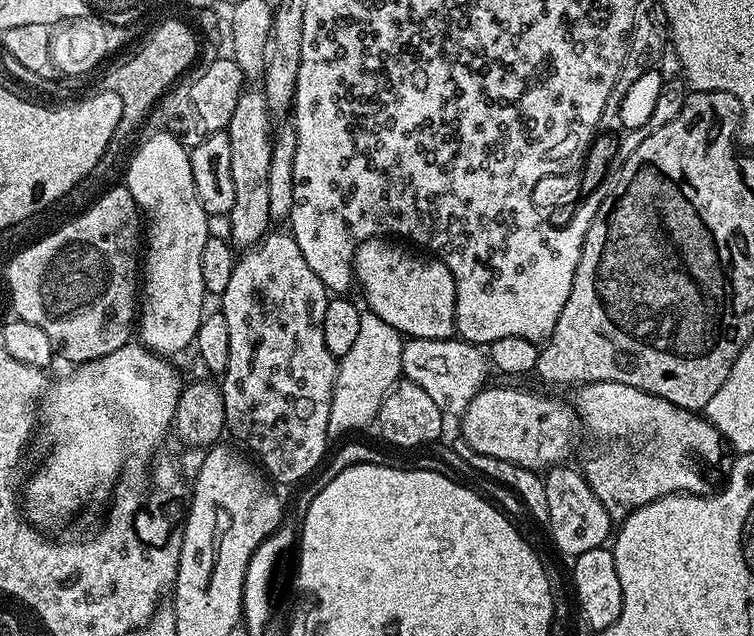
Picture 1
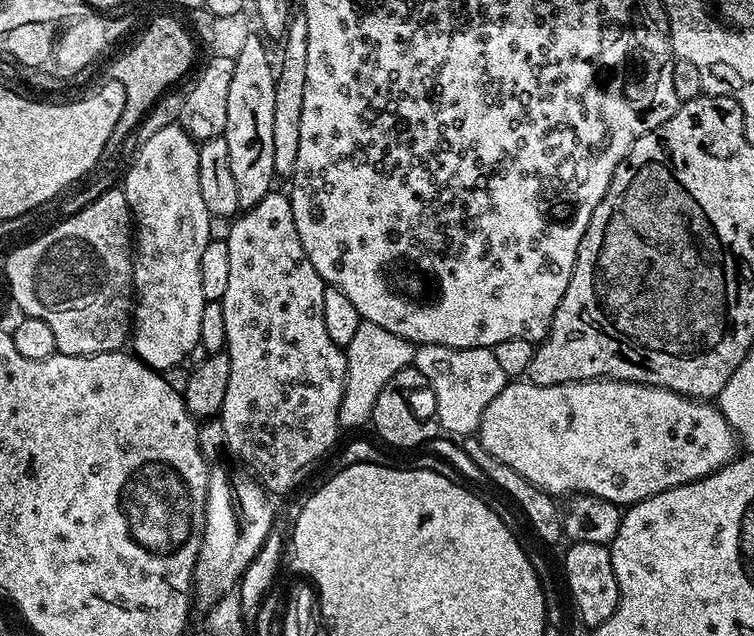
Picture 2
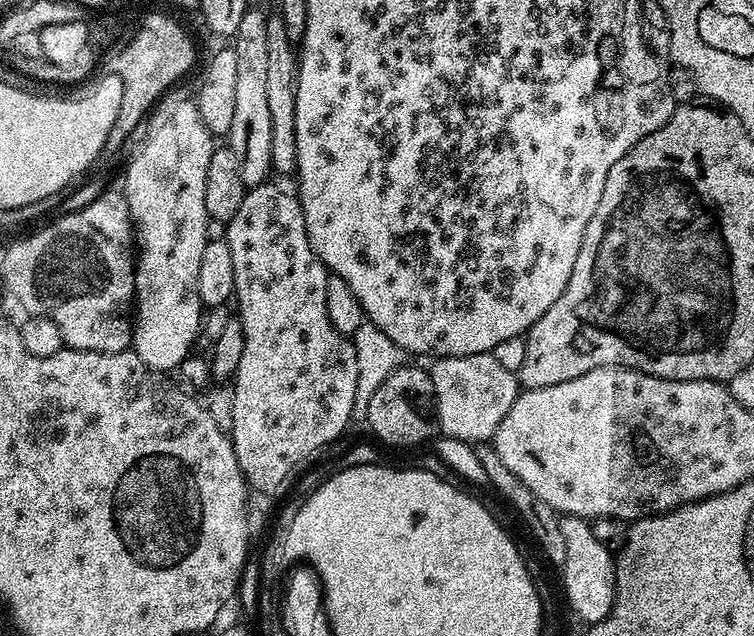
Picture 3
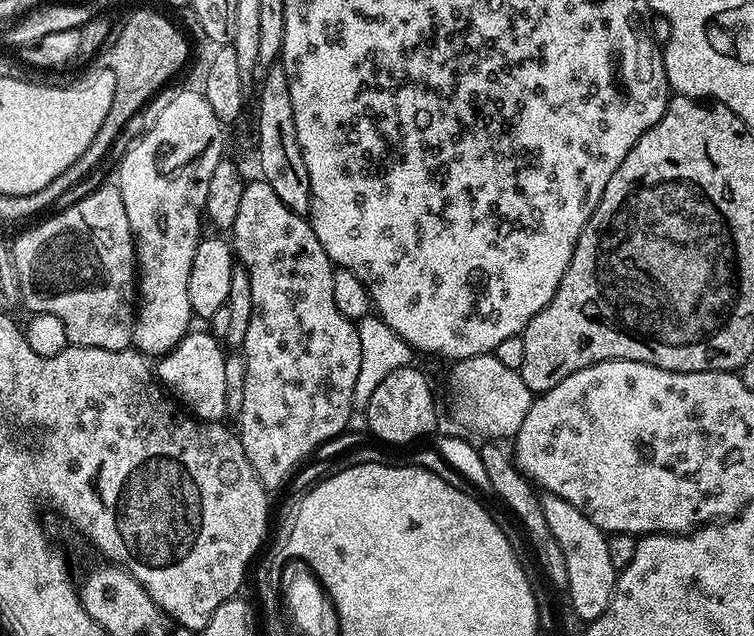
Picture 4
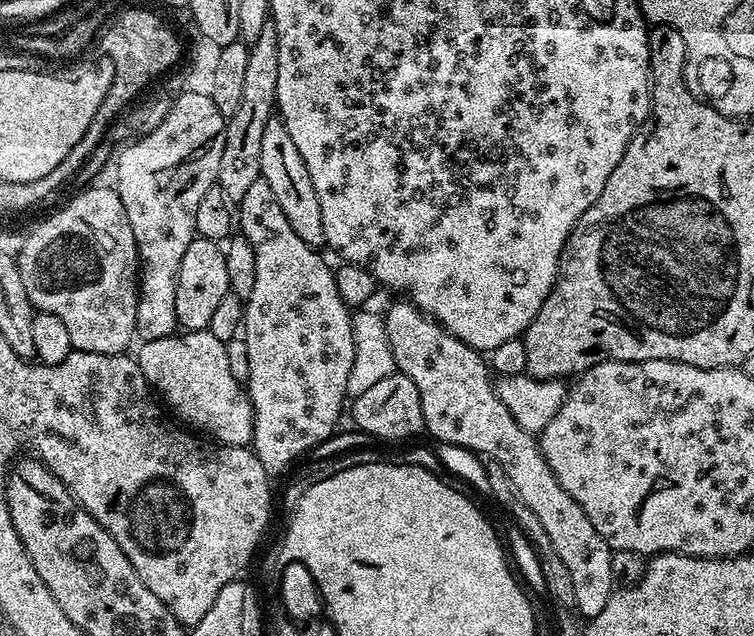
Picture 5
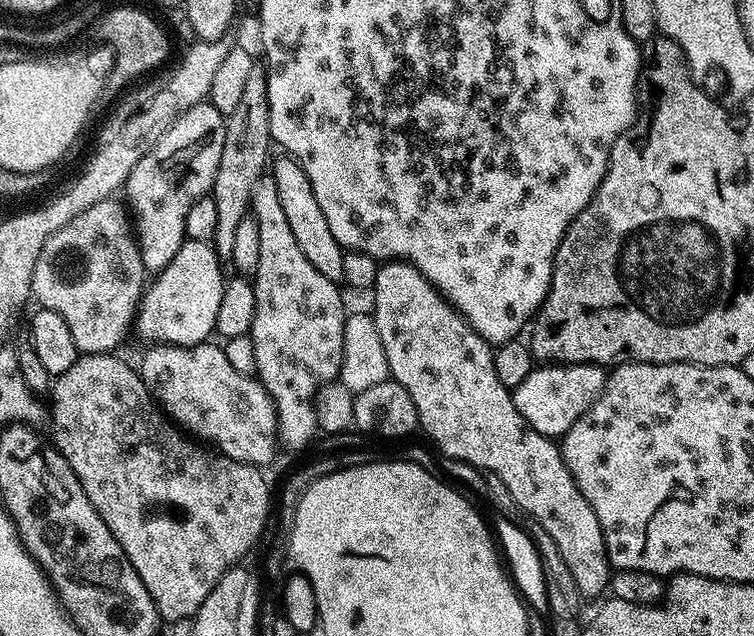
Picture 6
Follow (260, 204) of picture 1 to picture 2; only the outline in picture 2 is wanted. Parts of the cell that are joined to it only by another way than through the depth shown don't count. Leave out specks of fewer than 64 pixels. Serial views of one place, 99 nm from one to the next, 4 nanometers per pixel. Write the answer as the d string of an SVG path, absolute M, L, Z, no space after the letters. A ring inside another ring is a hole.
M250 34L242 42L242 51L234 60L234 74L230 77L229 99L226 101L226 151L230 153L230 174L238 193L241 209L253 208L268 192L273 191L272 180L277 179L274 168L273 119L277 69L268 57L269 45L259 35Z

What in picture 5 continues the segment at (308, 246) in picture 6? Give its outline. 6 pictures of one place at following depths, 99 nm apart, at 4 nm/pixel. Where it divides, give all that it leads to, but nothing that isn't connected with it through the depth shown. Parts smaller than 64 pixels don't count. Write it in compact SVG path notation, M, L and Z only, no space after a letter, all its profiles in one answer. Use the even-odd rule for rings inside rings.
M274 114L266 122L266 130L262 133L262 166L260 179L270 185L270 191L278 206L282 206L282 214L290 222L294 234L302 238L311 248L319 249L324 244L322 230L322 210L318 207L318 194L314 194L314 182L310 182L310 170L306 170L306 162L302 162L302 154L298 154L298 146L290 139L290 130L286 130L284 121Z

